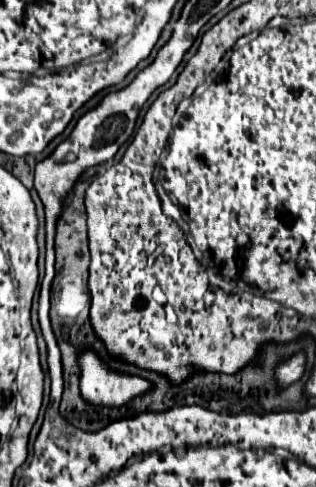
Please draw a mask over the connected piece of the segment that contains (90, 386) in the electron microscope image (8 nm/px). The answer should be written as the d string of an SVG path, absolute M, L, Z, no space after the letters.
M92 350L80 352L80 392L86 402L102 406L122 406L130 398L150 390L150 382L138 376L112 372Z

